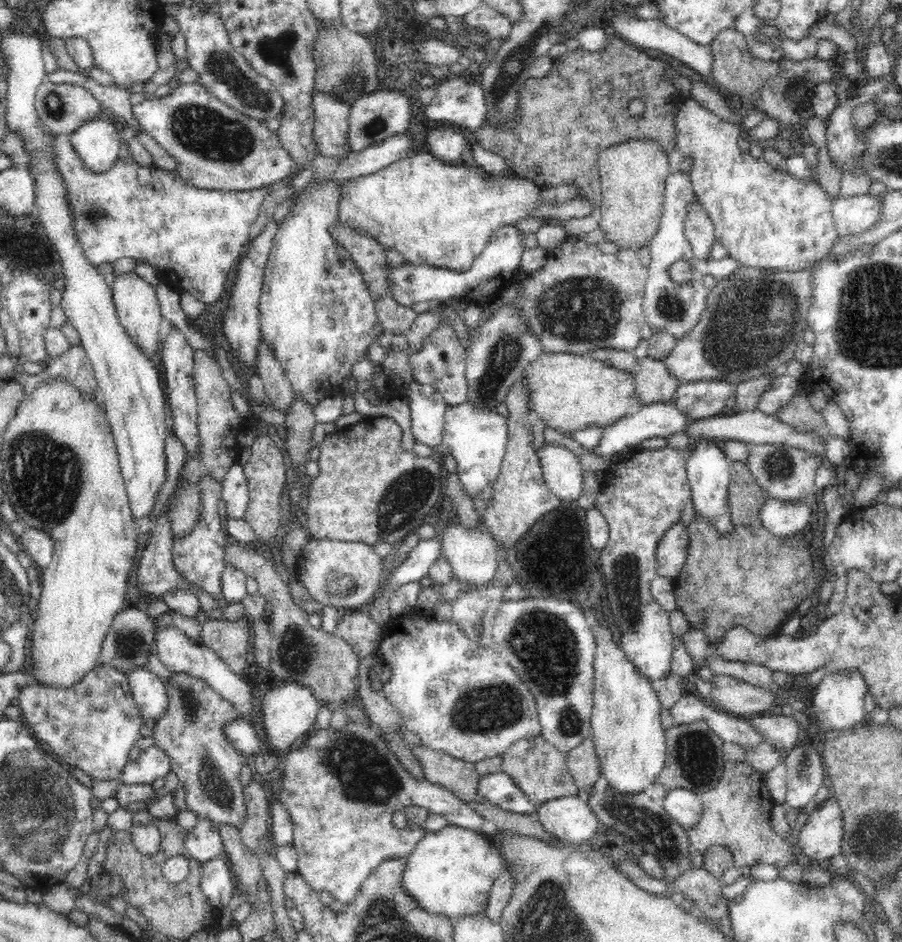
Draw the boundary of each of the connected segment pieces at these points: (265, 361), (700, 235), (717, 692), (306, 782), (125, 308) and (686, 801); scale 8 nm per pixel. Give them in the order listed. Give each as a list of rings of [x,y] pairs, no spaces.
[[[264,341],[258,344],[258,356],[256,356],[256,373],[264,385],[264,390],[269,397],[270,404],[278,412],[286,412],[294,404],[293,388],[289,380],[283,374],[283,368],[275,356],[271,354],[272,347],[268,347]]]
[[[699,202],[688,204],[686,214],[685,235],[691,244],[693,258],[707,261],[710,258],[710,250],[714,246],[715,228],[712,220]]]
[[[728,675],[714,677],[707,701],[723,713],[741,718],[770,713],[777,704],[771,690],[752,686]]]
[[[349,720],[348,724],[342,730],[334,730],[331,726],[328,728],[319,728],[313,736],[307,736],[304,741],[304,746],[298,750],[292,750],[283,756],[284,774],[279,781],[279,786],[276,794],[280,794],[279,801],[290,810],[290,816],[293,822],[293,845],[298,851],[297,872],[304,877],[304,881],[314,889],[318,894],[328,892],[336,901],[340,901],[344,906],[350,904],[357,895],[361,884],[372,874],[372,871],[384,861],[390,858],[406,858],[413,851],[417,840],[423,835],[423,831],[417,828],[400,828],[400,824],[396,824],[396,820],[392,820],[392,815],[396,810],[402,810],[407,806],[419,806],[428,809],[434,814],[441,814],[450,825],[459,826],[460,828],[468,828],[470,830],[481,831],[485,818],[480,816],[468,803],[458,798],[450,789],[444,788],[428,782],[426,779],[418,779],[416,776],[410,775],[404,765],[396,758],[396,755],[390,750],[386,741],[380,738],[380,729],[376,728],[370,721],[354,722]]]
[[[134,271],[115,275],[111,286],[111,295],[117,318],[124,327],[124,331],[144,351],[144,355],[150,358],[154,356],[161,341],[160,322],[163,317],[155,288]]]
[[[683,788],[667,791],[662,805],[664,810],[685,829],[698,824],[703,812],[701,795]]]

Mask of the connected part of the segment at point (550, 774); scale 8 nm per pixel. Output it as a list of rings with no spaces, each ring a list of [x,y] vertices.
[[[541,734],[512,743],[503,756],[502,771],[512,777],[512,781],[516,783],[516,786],[520,787],[528,800],[536,806],[553,798],[574,796],[578,792],[577,786],[568,772],[565,753],[560,752]]]

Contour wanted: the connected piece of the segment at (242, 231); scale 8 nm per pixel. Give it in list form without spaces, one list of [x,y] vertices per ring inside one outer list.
[[[53,133],[51,148],[55,154],[53,165],[67,190],[66,198],[76,239],[90,264],[98,266],[118,258],[134,258],[162,270],[165,278],[170,278],[170,272],[176,274],[180,282],[177,288],[189,292],[204,304],[214,304],[220,298],[228,272],[248,245],[252,223],[259,215],[261,202],[271,185],[242,192],[201,189],[182,179],[182,175],[176,171],[141,165],[134,158],[128,162],[116,159],[107,171],[96,172],[84,165],[84,160],[70,142],[70,136]]]

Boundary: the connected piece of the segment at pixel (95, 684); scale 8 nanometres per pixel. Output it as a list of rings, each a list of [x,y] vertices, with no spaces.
[[[98,663],[78,684],[70,688],[45,688],[41,684],[27,684],[16,698],[22,709],[22,724],[32,728],[33,736],[43,744],[45,752],[54,754],[65,768],[81,768],[92,780],[120,780],[122,769],[128,762],[128,752],[141,738],[140,710],[132,698],[126,674],[108,663]]]

